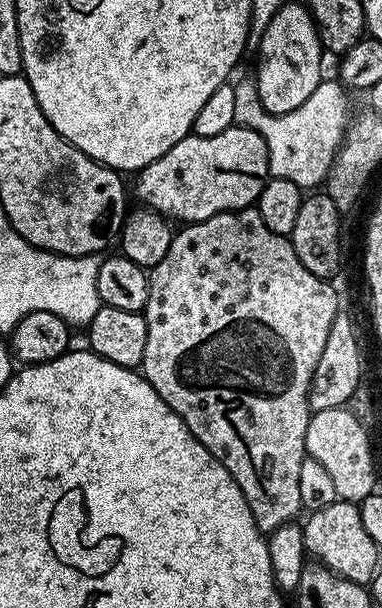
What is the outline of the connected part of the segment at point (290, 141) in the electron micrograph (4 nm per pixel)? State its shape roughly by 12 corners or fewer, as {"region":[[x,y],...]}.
{"region":[[340,80],[286,113],[233,85],[233,123],[267,143],[270,178],[326,180],[351,120]]}

